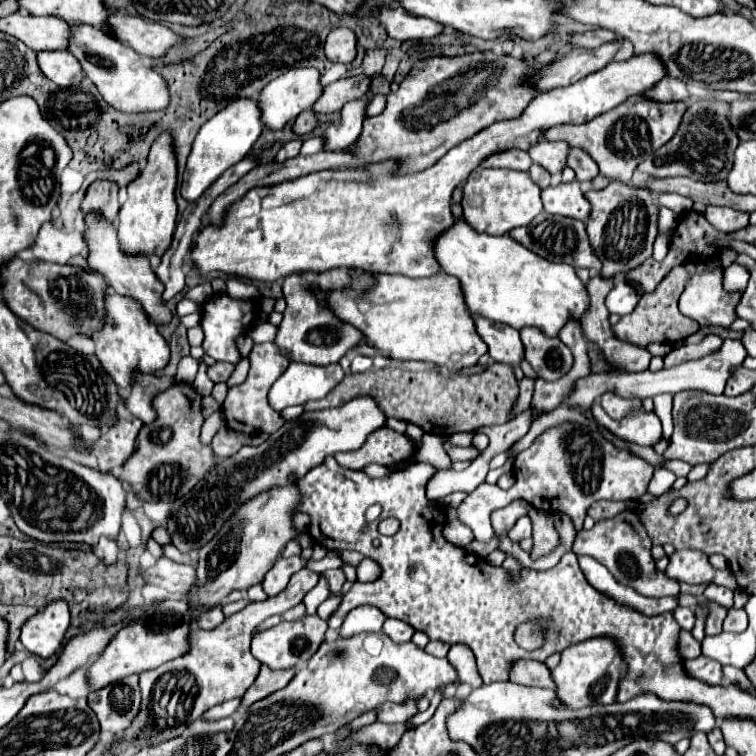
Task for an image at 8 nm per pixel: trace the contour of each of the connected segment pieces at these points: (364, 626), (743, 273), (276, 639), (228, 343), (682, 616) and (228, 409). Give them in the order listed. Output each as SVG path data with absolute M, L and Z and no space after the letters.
M361 606L355 608L347 614L339 636L341 638L349 638L353 634L361 634L361 632L381 632L381 626L385 622L385 614L373 606Z
M731 264L729 268L723 270L723 284L727 292L737 292L737 290L743 292L747 280L749 280L749 272L739 264Z
M305 616L303 620L297 620L297 622L283 620L281 624L255 634L255 638L251 642L251 654L263 666L271 666L271 670L297 668L299 664L303 664L303 660L307 662L309 656L319 648L319 644L323 642L325 630L327 630L327 622L321 620L319 616Z
M213 296L203 304L203 316L201 316L201 328L205 332L203 350L211 358L219 358L231 364L237 364L241 360L241 354L235 346L235 336L241 336L251 330L253 320L257 314L257 306L253 300L235 300L229 296Z
M675 608L673 610L673 616L675 616L675 620L677 620L677 624L681 626L681 628L685 628L685 630L691 630L693 626L695 626L695 612L691 610L691 608Z
M273 342L267 344L255 344L253 350L249 352L249 376L243 384L229 388L227 398L223 402L223 414L225 414L225 422L231 430L235 432L243 432L243 434L259 434L259 432L267 432L273 434L275 430L279 430L283 426L283 418L279 416L279 412L275 412L269 402L267 402L267 392L271 388L271 384L279 378L281 372L285 372L285 368L289 366L289 360L283 358L281 354L277 354L277 348Z

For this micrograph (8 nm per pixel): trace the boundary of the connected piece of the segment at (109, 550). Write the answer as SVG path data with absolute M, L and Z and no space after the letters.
M101 538L101 542L97 542L97 546L93 546L91 550L101 562L115 562L117 556L119 556L117 544L113 540L109 540L109 538Z

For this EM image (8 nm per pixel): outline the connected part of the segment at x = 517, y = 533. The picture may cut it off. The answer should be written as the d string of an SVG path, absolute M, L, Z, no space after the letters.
M525 515L517 520L511 532L509 532L509 538L513 542L519 542L521 538L529 538L532 536L532 522L528 515Z

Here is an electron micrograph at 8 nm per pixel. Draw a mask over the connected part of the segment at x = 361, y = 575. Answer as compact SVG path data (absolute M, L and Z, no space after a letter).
M363 558L361 564L357 566L357 580L359 582L371 582L379 576L379 564L373 562L371 558Z

